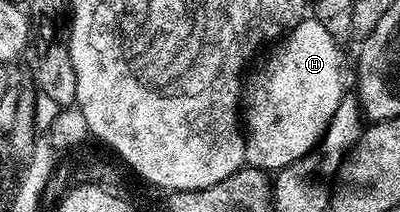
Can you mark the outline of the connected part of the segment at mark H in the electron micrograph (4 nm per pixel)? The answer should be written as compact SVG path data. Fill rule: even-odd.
M315 16L305 17L297 26L293 26L283 38L279 39L271 47L272 50L268 54L268 59L257 68L256 71L249 73L242 82L242 126L246 131L244 134L244 160L251 169L263 170L265 172L275 172L286 168L290 164L294 164L298 160L302 160L302 156L306 156L314 147L320 143L321 136L326 132L326 128L330 124L330 116L334 116L338 104L344 99L346 87L344 87L344 74L340 71L340 50L338 47L338 39L330 36L330 32L326 32L326 28L322 28L322 24Z

